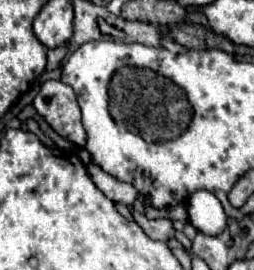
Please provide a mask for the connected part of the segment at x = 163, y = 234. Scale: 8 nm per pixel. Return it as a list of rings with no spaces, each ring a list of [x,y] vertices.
[[[129,206],[129,210],[131,210],[131,214],[133,214],[133,220],[143,228],[143,232],[145,232],[149,238],[153,238],[153,240],[163,240],[163,242],[165,242],[165,240],[169,240],[169,238],[175,234],[173,222],[171,222],[169,218],[147,220],[145,214],[137,212],[133,206]]]

